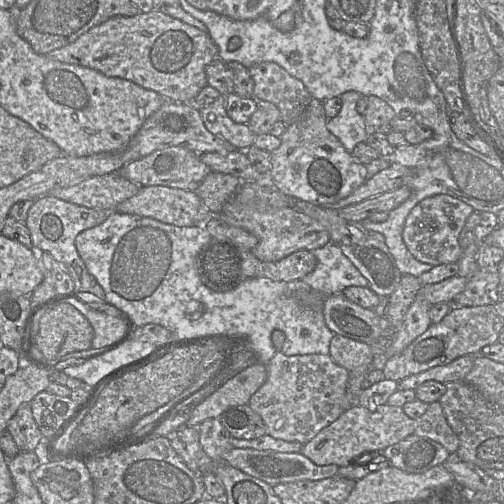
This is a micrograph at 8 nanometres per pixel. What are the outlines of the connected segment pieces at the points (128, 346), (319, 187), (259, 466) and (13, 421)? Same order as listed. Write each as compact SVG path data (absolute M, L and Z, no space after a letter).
M132 338L109 351L85 359L81 364L69 364L66 367L56 364L56 367L68 376L80 379L86 385L92 386L115 371L160 349L163 345L141 342Z
M312 97L304 115L286 127L280 146L270 153L268 183L295 201L316 206L336 204L366 181L366 165L357 161L327 129L327 120L323 102Z
M232 447L223 456L223 461L242 472L258 478L270 486L277 484L311 480L318 481L337 475L339 467L335 464L319 466L313 463L309 458L299 453L276 452L272 450L241 449Z
M30 403L22 404L9 420L7 430L13 436L20 451L40 450L44 437L40 431Z

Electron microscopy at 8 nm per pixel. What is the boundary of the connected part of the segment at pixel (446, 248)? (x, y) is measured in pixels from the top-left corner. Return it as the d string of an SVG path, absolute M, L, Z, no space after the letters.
M447 194L427 197L408 214L402 239L410 253L420 262L431 266L457 262L461 257L458 237L473 211L470 205Z

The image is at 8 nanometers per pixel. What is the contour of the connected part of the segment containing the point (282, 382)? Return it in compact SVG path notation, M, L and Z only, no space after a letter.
M277 352L265 365L268 374L267 380L251 396L248 405L260 415L266 425L267 434L275 439L305 444L352 407L346 397L350 373L344 367L336 364L329 354L286 356Z

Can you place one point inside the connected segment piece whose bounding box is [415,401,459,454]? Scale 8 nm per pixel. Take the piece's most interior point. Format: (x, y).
(433, 424)

